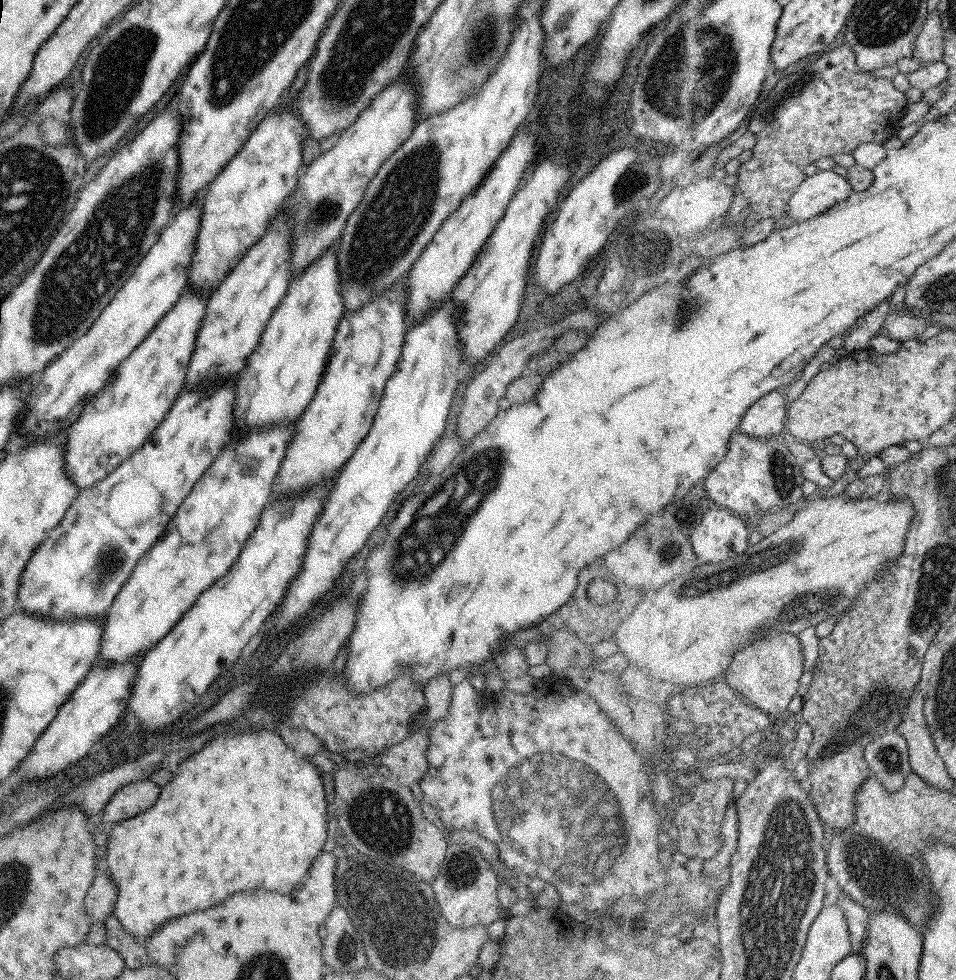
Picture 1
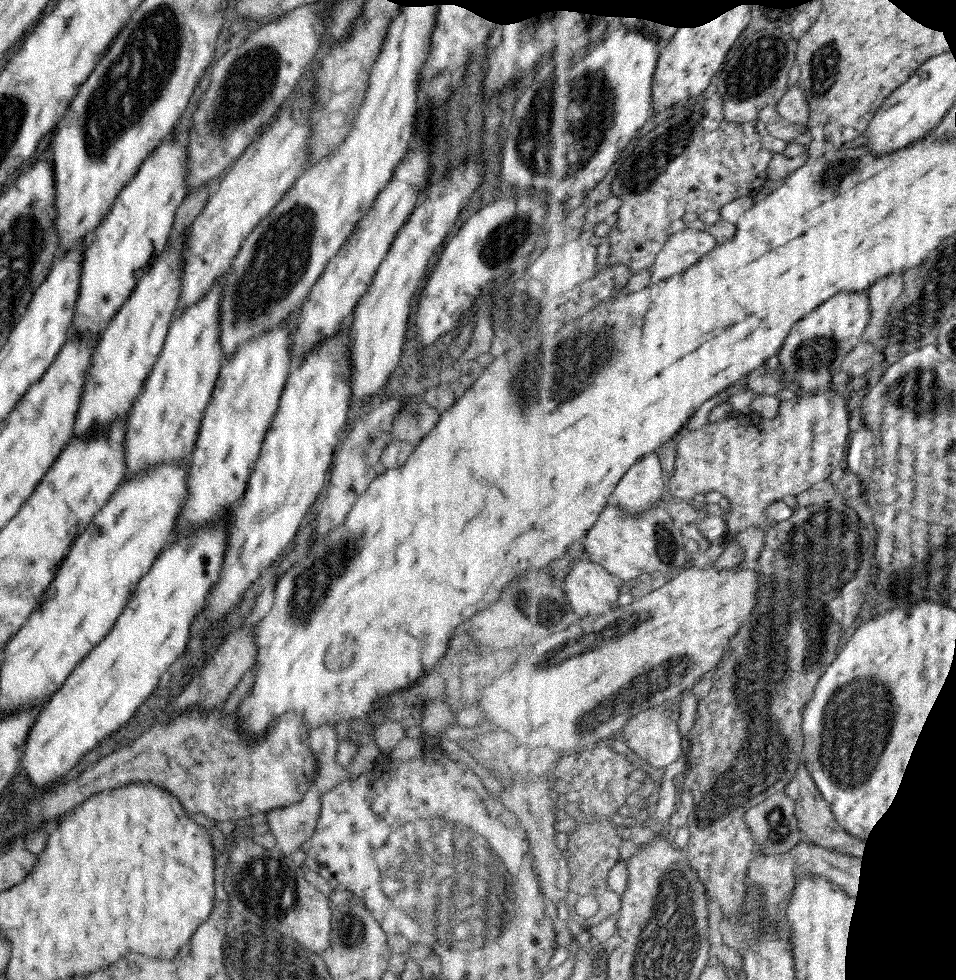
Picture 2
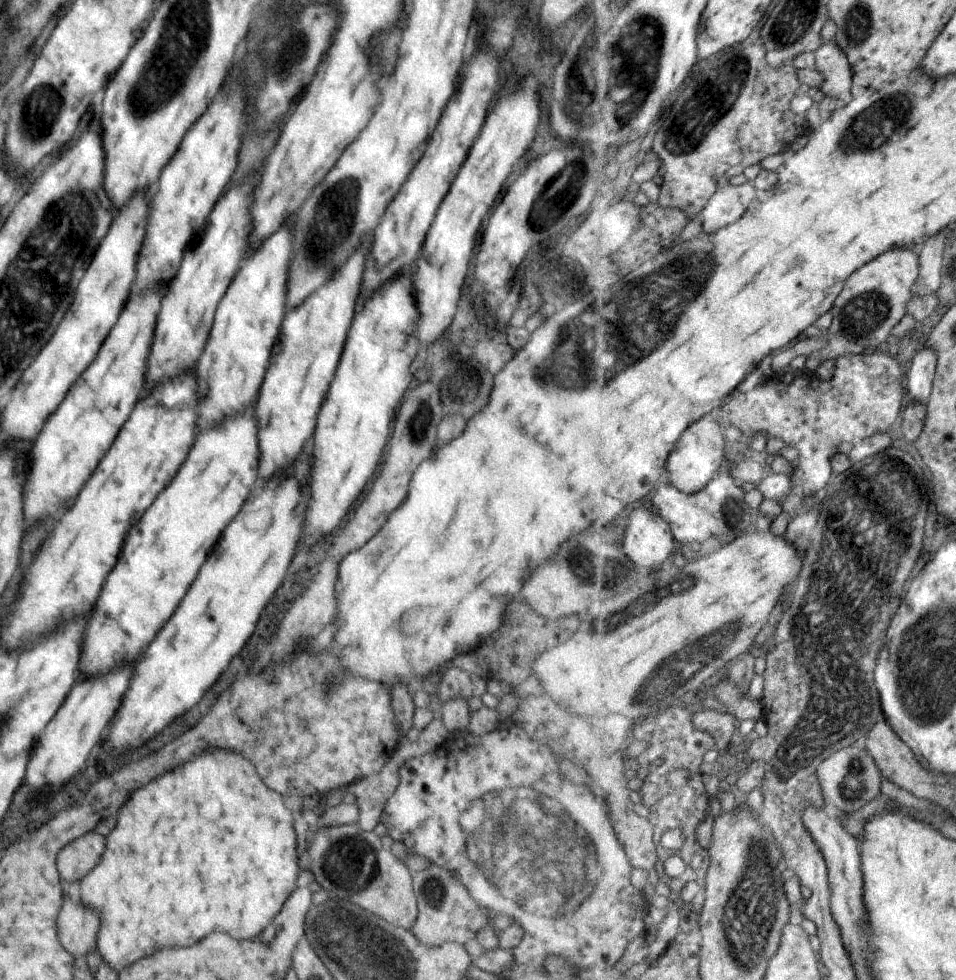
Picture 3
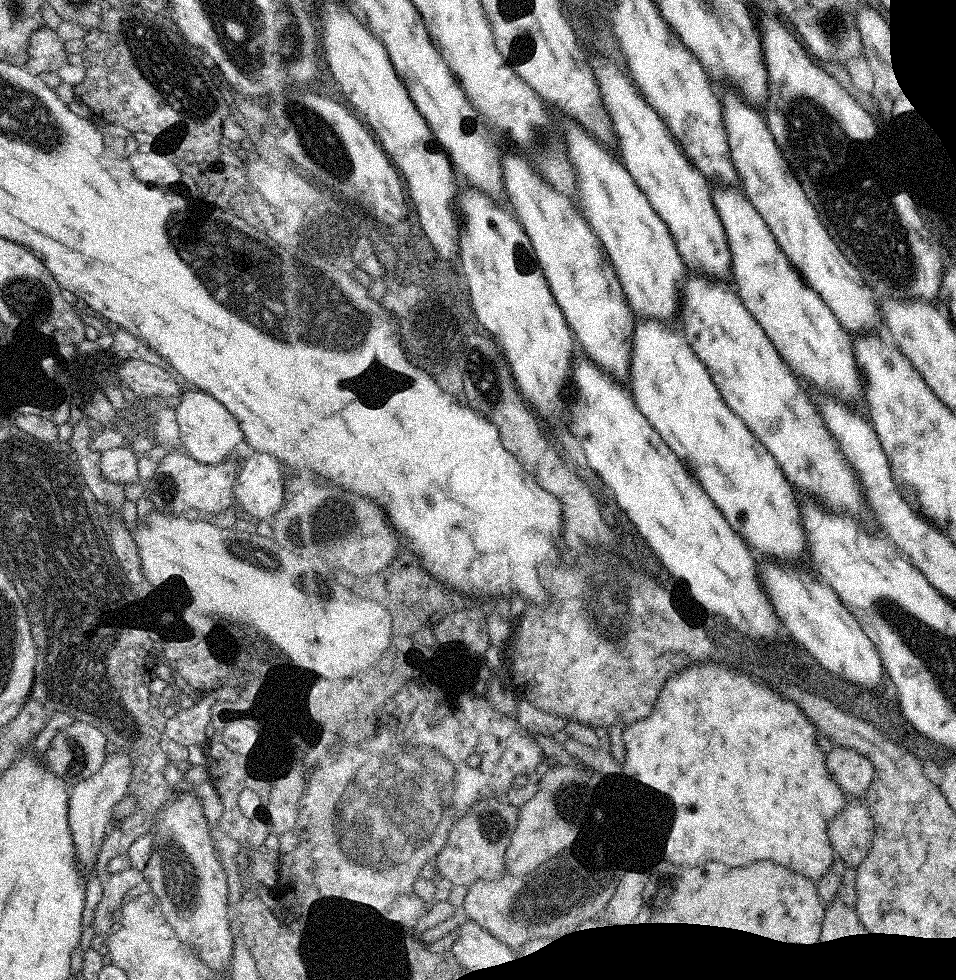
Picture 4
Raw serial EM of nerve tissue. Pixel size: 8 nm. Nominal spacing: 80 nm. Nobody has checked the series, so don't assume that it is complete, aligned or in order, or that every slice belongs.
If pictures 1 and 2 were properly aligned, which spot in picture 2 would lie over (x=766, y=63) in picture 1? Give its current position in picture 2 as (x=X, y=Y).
(x=635, y=122)

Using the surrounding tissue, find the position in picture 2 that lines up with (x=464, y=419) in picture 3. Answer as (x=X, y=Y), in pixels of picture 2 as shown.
(x=405, y=450)

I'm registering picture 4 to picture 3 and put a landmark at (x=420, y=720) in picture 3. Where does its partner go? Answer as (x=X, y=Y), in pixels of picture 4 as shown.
(x=496, y=664)

